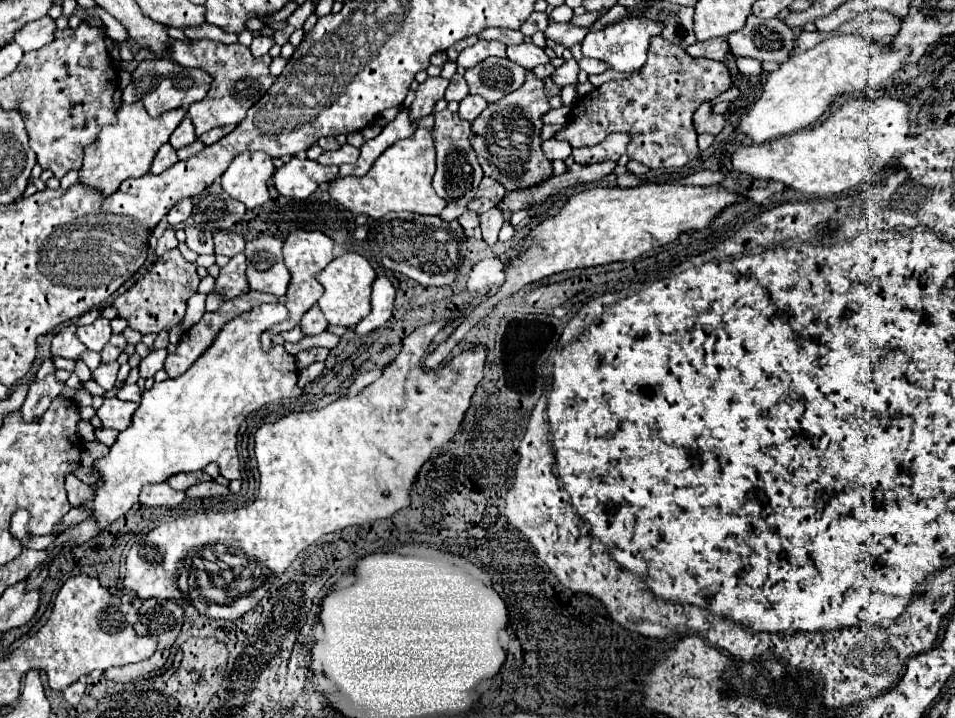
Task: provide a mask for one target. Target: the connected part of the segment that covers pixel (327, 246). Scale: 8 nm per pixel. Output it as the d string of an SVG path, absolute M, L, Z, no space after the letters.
M297 229L293 231L285 245L283 245L283 257L285 257L285 267L289 269L291 273L291 281L289 281L289 287L287 287L287 309L289 309L289 317L283 321L283 323L277 323L273 325L269 331L265 331L261 335L261 343L265 349L271 347L271 337L281 333L281 331L287 331L287 329L293 329L299 325L301 317L317 303L317 299L323 295L323 287L321 283L317 281L317 273L323 271L331 261L333 261L333 241L323 235L321 231L303 231L303 229Z

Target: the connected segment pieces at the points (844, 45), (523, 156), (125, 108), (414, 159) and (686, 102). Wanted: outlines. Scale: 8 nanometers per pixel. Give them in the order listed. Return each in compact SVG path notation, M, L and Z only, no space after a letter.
M841 35L821 41L817 47L793 53L787 63L781 63L779 69L769 73L761 97L745 109L735 127L737 135L751 137L753 143L763 143L779 135L787 135L809 127L829 105L841 95L855 95L867 87L877 87L881 81L889 79L897 69L901 69L907 57L907 49L891 51L887 43L869 43L861 35Z
M527 71L527 81L519 91L513 91L497 103L487 105L481 117L473 121L471 145L477 153L479 165L483 167L485 177L499 181L507 193L541 185L553 175L551 161L547 161L541 151L541 117L549 109L549 99L543 91L543 79L539 79L533 71Z
M131 103L121 105L115 117L115 123L105 125L93 145L85 149L83 167L79 169L79 181L89 187L99 187L105 195L111 195L119 189L119 185L129 177L143 177L155 153L163 143L169 141L169 135L173 129L183 121L185 109L173 109L167 111L163 117L149 117L149 113L143 109L143 105Z
M433 115L423 117L417 123L417 129L411 137L397 141L391 149L385 149L383 155L375 161L367 177L337 177L331 181L329 195L353 213L365 213L369 217L383 217L389 211L411 211L419 215L439 215L445 207L445 201L437 197L431 187L435 173L435 143L431 137Z
M653 37L649 59L641 67L641 73L621 81L607 81L593 93L579 97L571 109L567 127L555 137L569 141L571 147L591 147L609 133L625 131L631 135L629 159L651 169L683 167L699 153L697 133L691 123L693 111L729 87L731 77L725 63L687 57L683 47L665 41L663 37Z

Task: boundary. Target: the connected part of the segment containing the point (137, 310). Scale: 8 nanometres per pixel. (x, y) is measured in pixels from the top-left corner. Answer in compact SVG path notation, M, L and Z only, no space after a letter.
M173 249L173 251L167 251L163 257L159 257L159 261L153 265L153 269L143 279L139 279L131 289L119 295L113 301L113 307L117 309L119 317L127 321L131 329L143 335L159 333L163 329L169 329L181 323L185 315L187 299L197 291L197 285L199 285L197 267L185 261L179 249Z

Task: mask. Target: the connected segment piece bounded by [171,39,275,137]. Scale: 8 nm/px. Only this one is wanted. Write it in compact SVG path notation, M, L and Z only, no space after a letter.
M171 39L171 59L181 65L187 65L187 67L201 67L201 69L209 71L213 77L213 83L211 83L205 99L199 103L193 103L187 111L187 117L191 119L197 137L201 133L221 127L221 125L241 123L245 119L245 113L249 111L249 107L253 107L275 81L275 77L269 73L271 57L269 55L253 57L249 47L245 47L241 43L225 45L225 43L211 41L211 39L195 39L195 41L193 39L191 41Z

